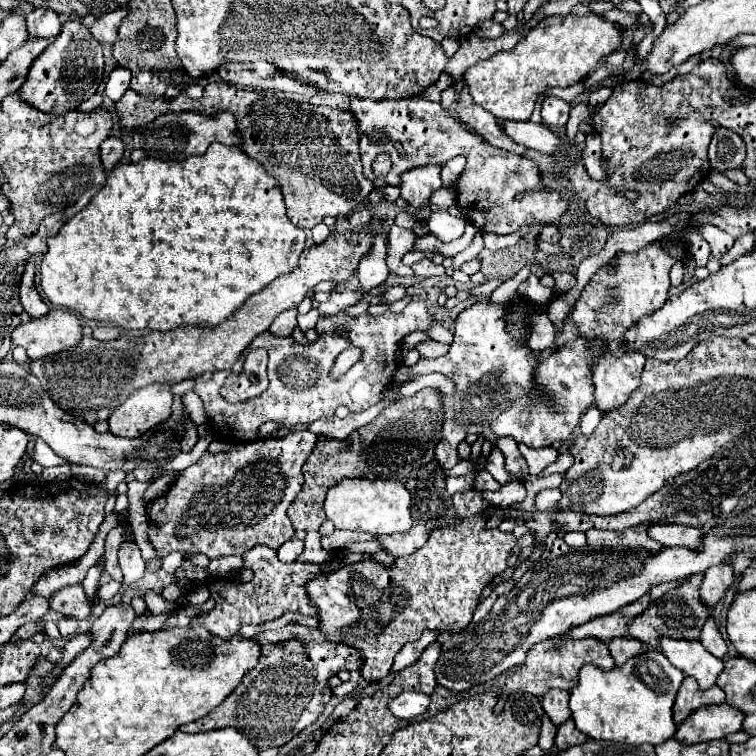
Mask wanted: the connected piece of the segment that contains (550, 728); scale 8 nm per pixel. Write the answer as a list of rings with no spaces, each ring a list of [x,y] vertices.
[[[545,716],[545,718],[543,718],[543,728],[541,728],[537,746],[539,746],[541,750],[545,750],[545,752],[551,750],[551,748],[553,748],[553,740],[555,740],[555,732],[557,732],[557,726]]]

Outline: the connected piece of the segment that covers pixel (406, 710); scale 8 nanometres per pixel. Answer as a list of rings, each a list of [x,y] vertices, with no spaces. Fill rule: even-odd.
[[[403,692],[403,696],[397,696],[395,700],[391,700],[389,710],[397,718],[415,720],[417,716],[421,716],[429,708],[429,702],[431,702],[431,698],[427,694],[421,694],[421,692]]]

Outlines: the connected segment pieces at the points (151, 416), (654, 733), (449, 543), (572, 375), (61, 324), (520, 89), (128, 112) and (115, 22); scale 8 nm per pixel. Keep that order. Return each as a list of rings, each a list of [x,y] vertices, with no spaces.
[[[153,384],[135,390],[109,416],[109,432],[115,436],[137,438],[171,414],[171,384]]]
[[[647,650],[627,660],[627,664],[615,666],[611,672],[587,664],[581,668],[579,682],[569,698],[575,726],[595,740],[627,742],[631,746],[645,742],[653,746],[663,744],[677,732],[671,708],[683,678],[685,674],[657,650]]]
[[[471,488],[467,492],[453,494],[453,506],[457,512],[457,524],[435,528],[423,548],[409,556],[395,558],[393,566],[383,566],[375,560],[359,560],[353,564],[345,564],[331,574],[315,576],[305,584],[311,604],[317,608],[319,630],[329,642],[333,640],[339,644],[347,644],[361,652],[363,666],[359,672],[367,682],[377,682],[385,678],[389,668],[393,666],[395,654],[407,642],[419,640],[425,630],[453,634],[463,632],[473,618],[483,588],[507,568],[507,558],[515,548],[517,538],[509,532],[501,532],[499,528],[487,528],[489,516],[485,512],[493,508],[493,504],[485,500],[479,490]]]
[[[573,340],[567,346],[553,352],[549,358],[541,360],[535,366],[535,396],[523,396],[515,400],[515,404],[499,414],[497,420],[491,422],[491,432],[501,438],[515,438],[517,444],[525,444],[529,448],[551,446],[553,442],[565,442],[573,428],[579,424],[581,414],[593,404],[593,384],[591,384],[591,360],[595,358],[597,346],[587,346],[583,340]]]
[[[51,310],[45,320],[29,320],[13,330],[13,344],[27,350],[31,360],[59,354],[83,338],[81,320],[67,310]]]
[[[599,14],[585,16],[549,16],[531,28],[519,44],[509,52],[499,52],[487,60],[479,60],[465,72],[469,92],[475,104],[489,110],[499,120],[527,122],[533,114],[539,94],[547,88],[567,88],[595,72],[605,56],[621,48],[623,28]]]
[[[211,82],[205,86],[205,92],[199,100],[191,100],[187,94],[179,94],[175,100],[141,100],[139,94],[133,90],[127,90],[123,100],[115,104],[115,116],[121,122],[123,130],[133,130],[139,126],[145,126],[159,118],[161,114],[167,112],[199,112],[199,114],[217,114],[217,112],[233,112],[235,118],[239,120],[239,130],[243,132],[243,144],[241,150],[251,156],[253,160],[261,162],[265,170],[279,180],[283,188],[283,198],[287,206],[287,216],[289,220],[303,228],[309,230],[315,224],[319,224],[325,216],[347,216],[353,212],[357,206],[361,206],[367,196],[373,192],[375,184],[363,176],[363,166],[359,158],[359,126],[357,120],[351,112],[341,112],[333,110],[327,106],[313,106],[313,104],[301,104],[295,100],[289,100],[283,92],[247,92],[239,90],[227,82]]]
[[[117,8],[117,12],[103,14],[89,30],[91,30],[93,38],[99,40],[101,44],[115,44],[117,30],[119,30],[119,24],[123,22],[123,18],[125,18],[125,8]]]

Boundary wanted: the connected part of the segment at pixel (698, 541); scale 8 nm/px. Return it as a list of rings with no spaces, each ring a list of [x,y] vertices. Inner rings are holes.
[[[661,524],[661,526],[651,526],[649,536],[663,546],[683,546],[691,548],[693,552],[699,552],[703,548],[703,530],[701,528],[691,528],[691,526],[681,526],[681,524]]]

